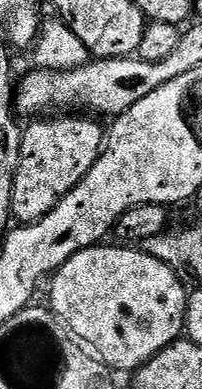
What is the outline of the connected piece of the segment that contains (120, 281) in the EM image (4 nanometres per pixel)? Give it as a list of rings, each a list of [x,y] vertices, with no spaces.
[[[129,245],[105,246],[83,249],[57,268],[51,279],[53,284],[49,287],[47,303],[53,314],[86,348],[92,349],[106,367],[114,372],[133,373],[163,348],[182,338],[185,330],[186,284],[176,271],[151,257],[144,249],[134,249]]]

